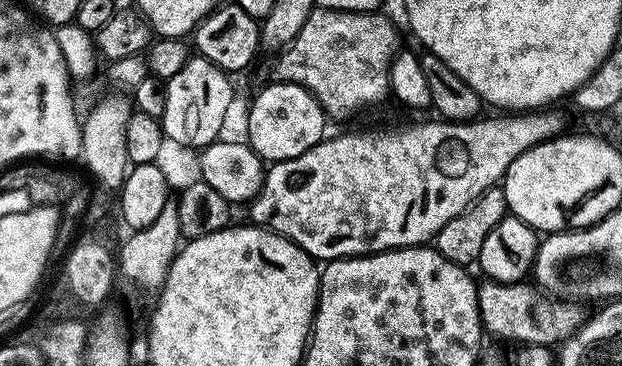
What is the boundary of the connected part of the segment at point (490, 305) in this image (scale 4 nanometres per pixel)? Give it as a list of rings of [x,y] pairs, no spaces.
[[[485,279],[478,286],[477,302],[482,328],[509,343],[515,343],[518,337],[559,337],[561,299],[547,296],[534,284]]]

